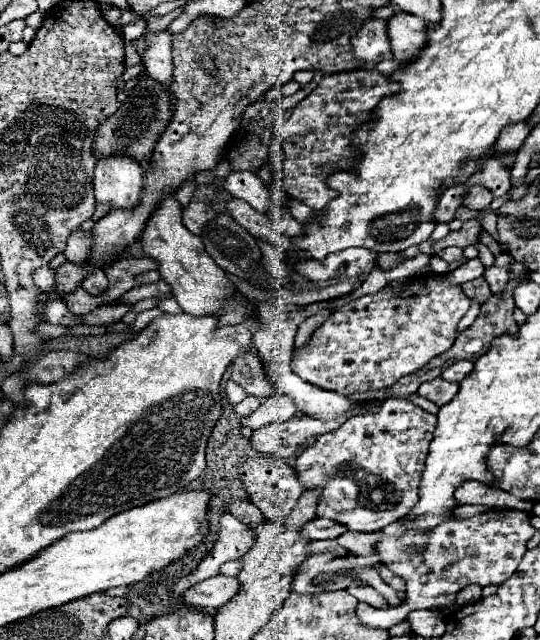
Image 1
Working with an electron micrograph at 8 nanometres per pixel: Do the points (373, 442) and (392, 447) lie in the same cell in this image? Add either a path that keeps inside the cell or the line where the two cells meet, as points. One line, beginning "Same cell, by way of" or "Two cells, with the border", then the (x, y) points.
Same cell, by way of (385, 442)

